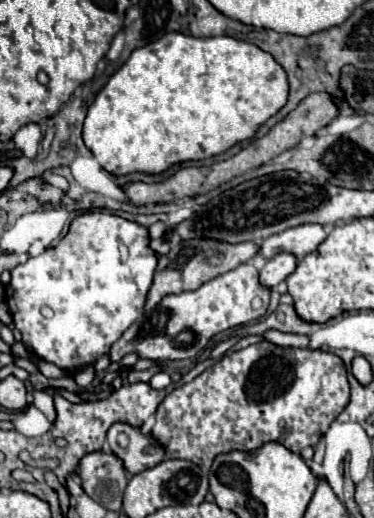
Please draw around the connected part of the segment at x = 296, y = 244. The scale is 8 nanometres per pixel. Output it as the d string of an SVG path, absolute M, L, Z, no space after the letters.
M304 223L304 225L296 225L290 227L282 233L276 233L268 239L262 241L262 249L260 253L264 257L274 257L276 253L282 251L290 251L292 255L296 255L298 259L308 255L310 251L316 251L316 247L326 239L324 227L318 223Z

